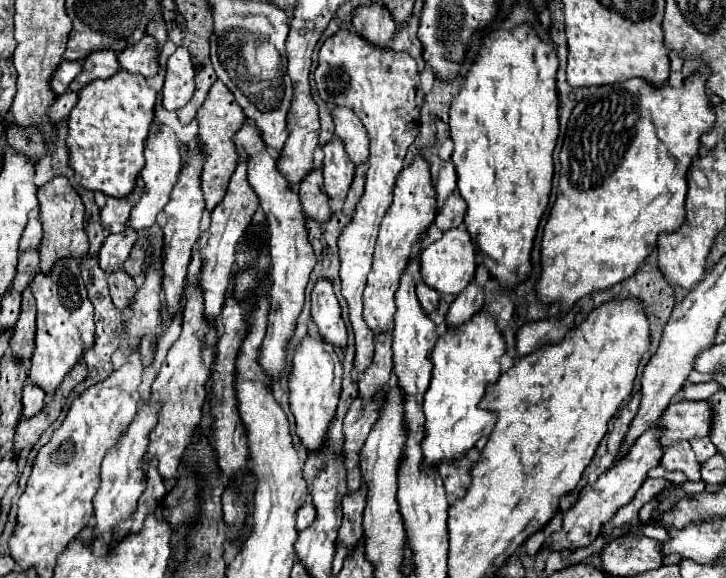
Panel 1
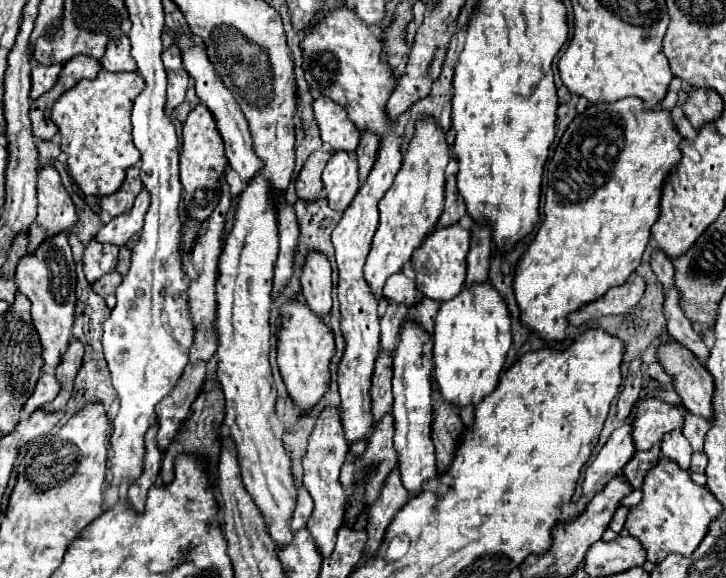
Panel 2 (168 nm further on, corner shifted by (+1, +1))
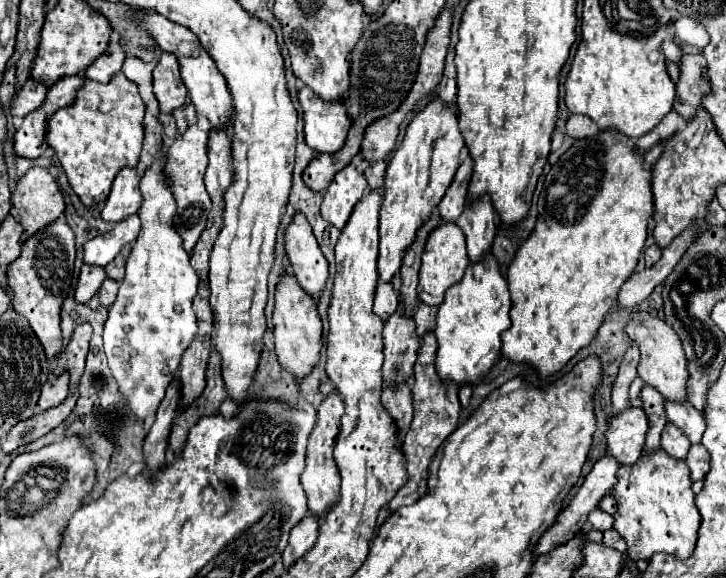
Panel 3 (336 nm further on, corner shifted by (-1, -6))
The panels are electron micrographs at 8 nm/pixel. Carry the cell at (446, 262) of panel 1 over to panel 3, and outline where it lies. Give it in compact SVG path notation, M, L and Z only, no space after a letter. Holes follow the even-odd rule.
M444 222L442 226L438 226L428 236L428 242L426 242L426 248L422 254L422 268L420 268L420 282L418 282L420 300L428 306L440 306L446 290L454 282L462 280L468 264L470 264L470 260L466 256L466 240L464 240L460 228L454 222Z

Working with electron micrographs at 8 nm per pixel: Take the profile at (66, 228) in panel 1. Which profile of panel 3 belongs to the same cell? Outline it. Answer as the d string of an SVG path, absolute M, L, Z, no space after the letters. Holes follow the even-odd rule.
M30 168L12 192L12 204L20 212L20 224L24 226L22 242L34 232L46 228L64 214L64 196L56 186L56 180L48 168Z

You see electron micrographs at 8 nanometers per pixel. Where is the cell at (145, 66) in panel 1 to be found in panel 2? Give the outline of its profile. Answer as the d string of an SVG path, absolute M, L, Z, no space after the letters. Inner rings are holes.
M126 35L116 37L114 41L108 43L104 57L100 59L102 69L110 71L110 73L118 73L118 71L136 71L136 63L132 61L130 55L130 41Z

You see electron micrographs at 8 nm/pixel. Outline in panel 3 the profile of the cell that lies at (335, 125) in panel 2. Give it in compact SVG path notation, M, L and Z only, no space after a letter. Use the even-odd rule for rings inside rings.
M308 86L300 88L298 98L304 108L306 144L310 144L316 152L338 152L346 144L350 130L346 106L338 102L324 102Z

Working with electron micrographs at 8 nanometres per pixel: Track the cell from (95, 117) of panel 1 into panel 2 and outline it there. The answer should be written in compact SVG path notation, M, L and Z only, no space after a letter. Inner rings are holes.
M102 69L96 79L80 81L54 103L50 111L50 121L58 127L58 133L62 137L60 147L68 155L66 159L68 171L84 195L116 193L116 189L120 189L124 181L126 169L140 161L140 151L134 147L132 141L130 111L132 111L132 101L136 99L136 95L140 95L142 89L144 89L144 79L138 73L108 73Z

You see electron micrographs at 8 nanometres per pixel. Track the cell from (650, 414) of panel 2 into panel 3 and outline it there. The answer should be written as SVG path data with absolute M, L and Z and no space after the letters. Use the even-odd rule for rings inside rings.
M630 408L614 416L606 432L608 454L612 454L620 464L632 466L642 456L648 428L646 412L642 412L642 408Z

